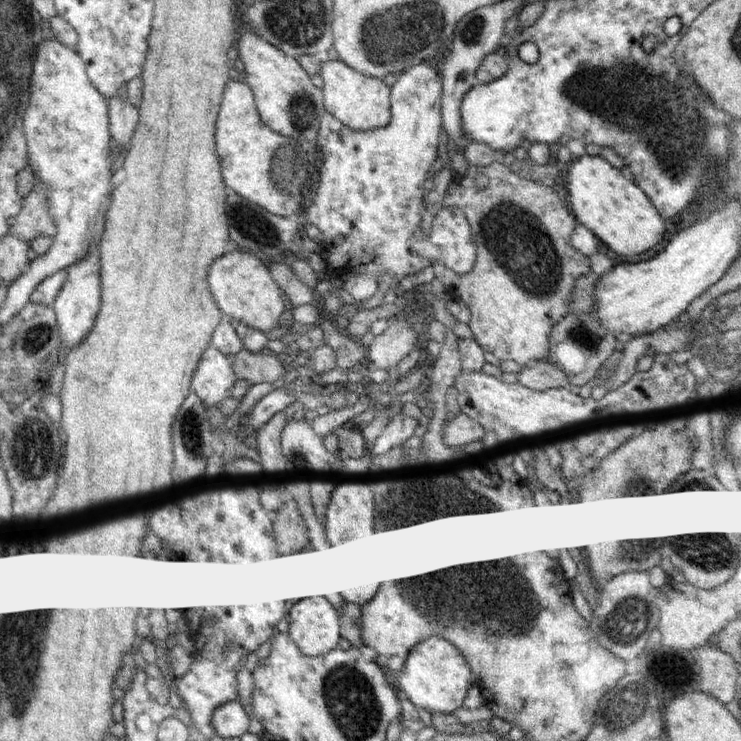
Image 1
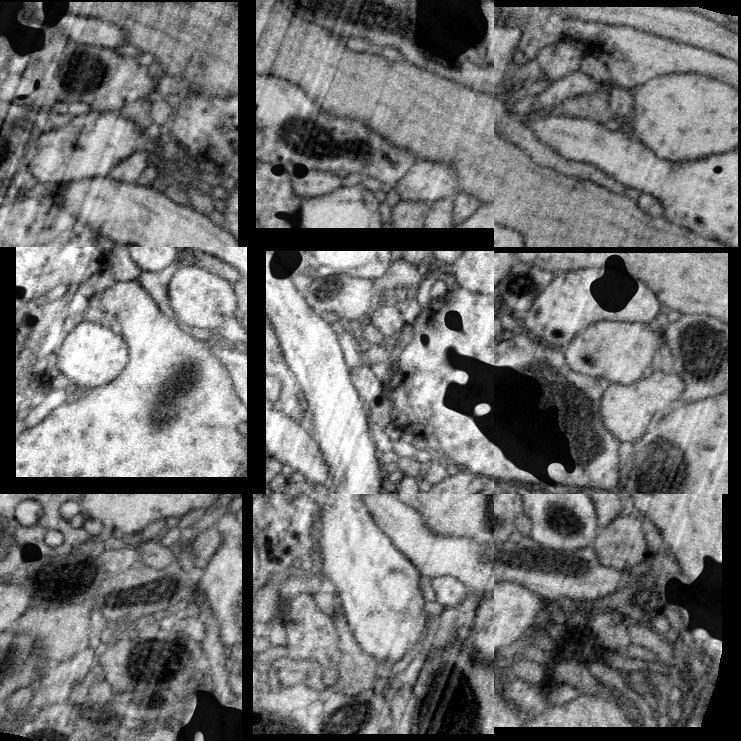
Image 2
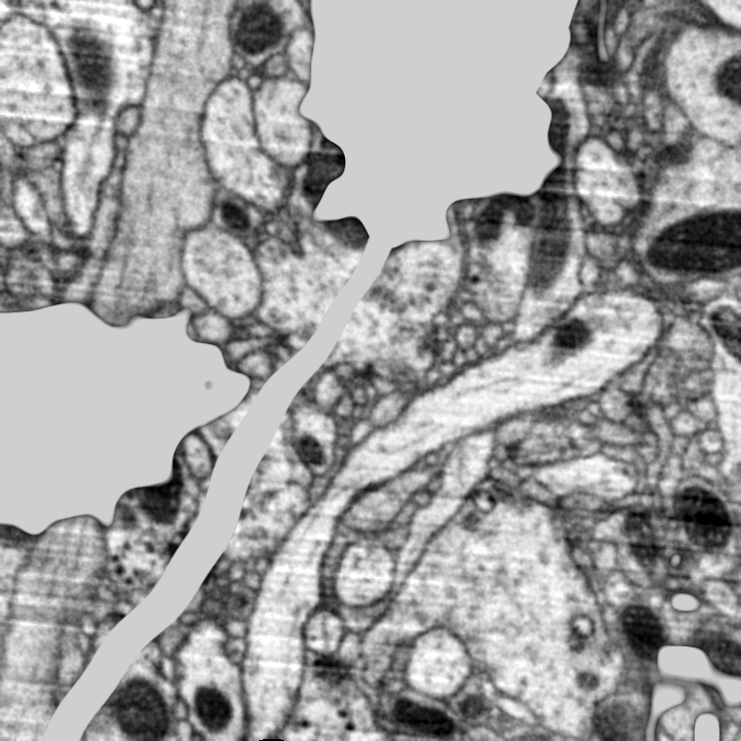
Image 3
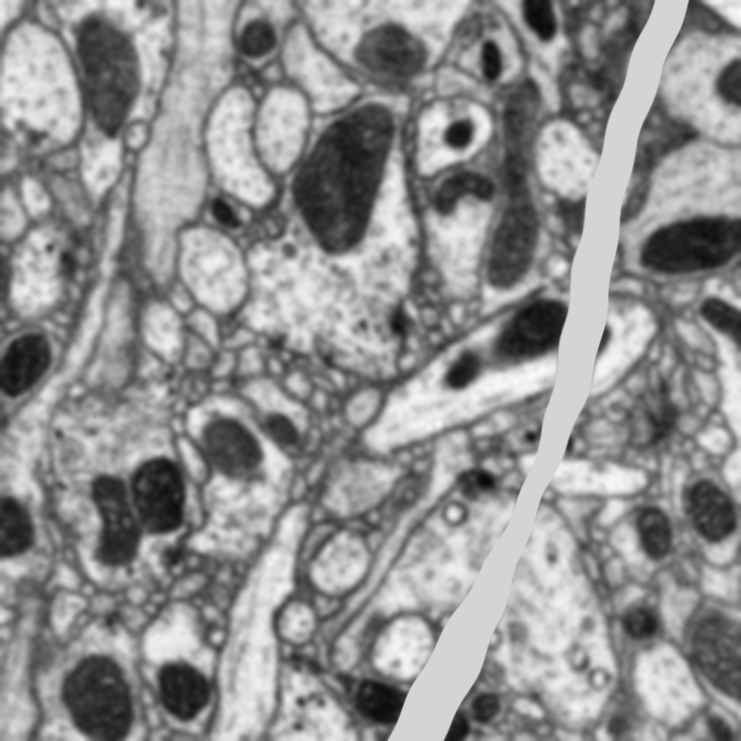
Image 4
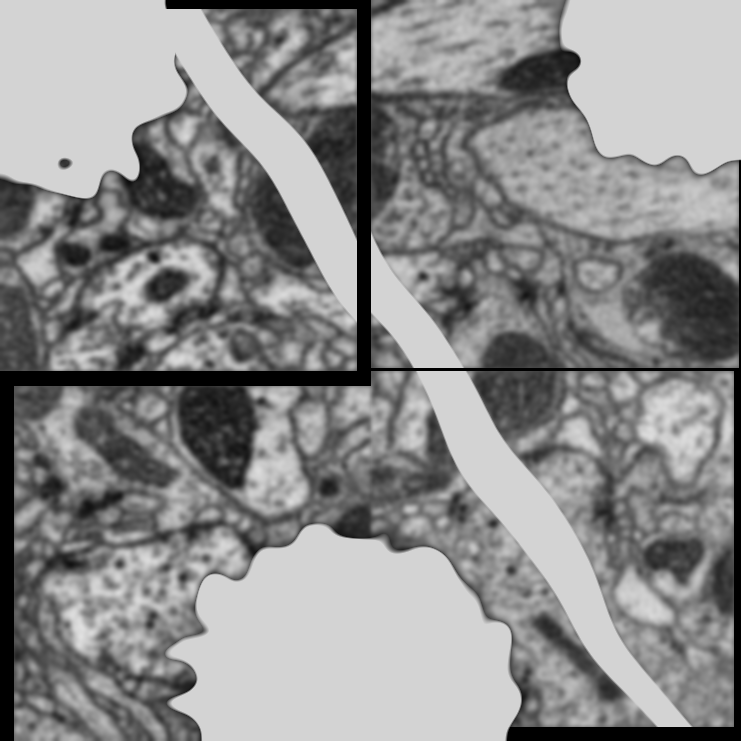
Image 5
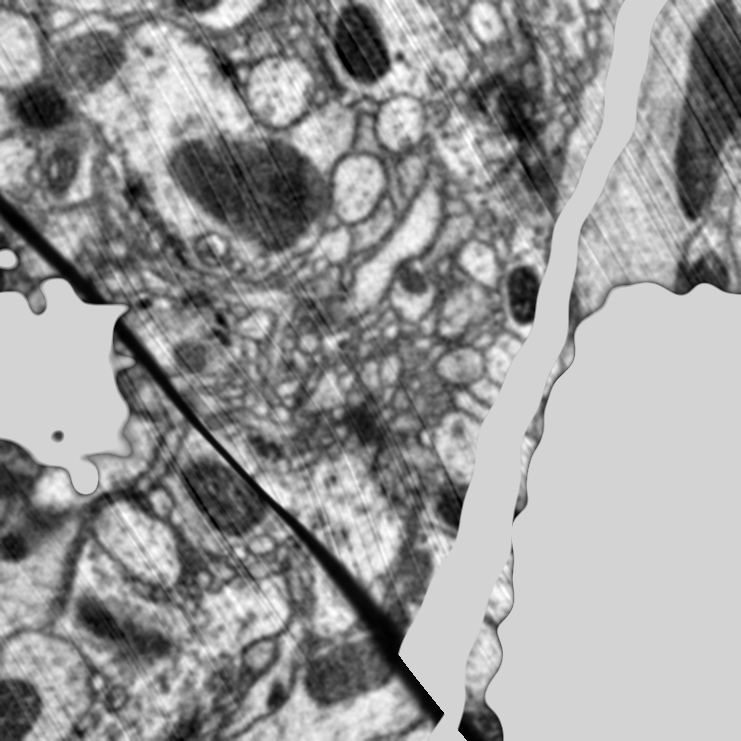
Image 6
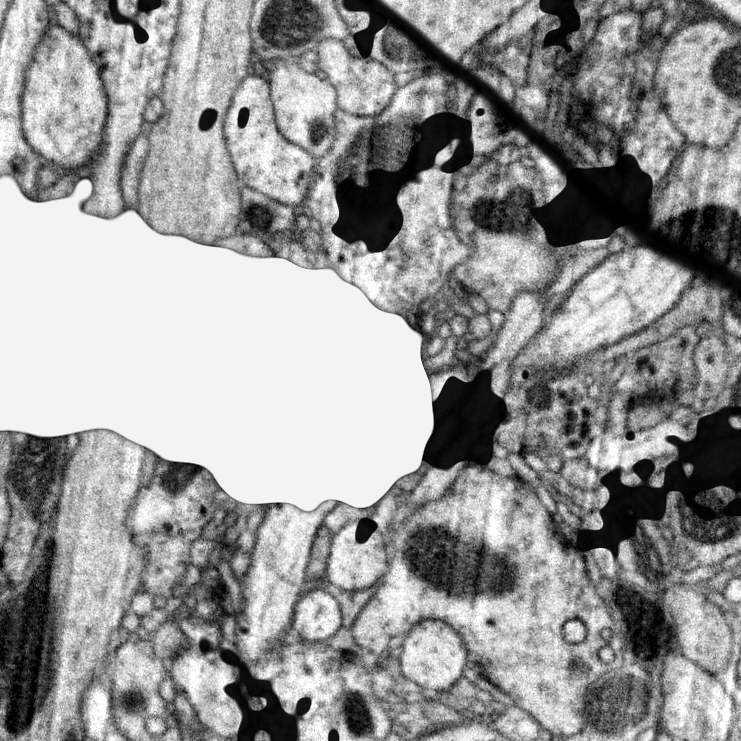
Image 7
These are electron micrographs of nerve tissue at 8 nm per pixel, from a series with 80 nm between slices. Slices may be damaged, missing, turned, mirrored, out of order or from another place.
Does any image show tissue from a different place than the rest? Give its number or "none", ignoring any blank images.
5

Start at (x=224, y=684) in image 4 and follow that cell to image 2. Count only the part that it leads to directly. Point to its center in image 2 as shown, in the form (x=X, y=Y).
(x=377, y=590)

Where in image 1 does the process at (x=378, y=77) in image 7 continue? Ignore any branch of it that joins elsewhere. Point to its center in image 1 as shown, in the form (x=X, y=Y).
(x=358, y=101)

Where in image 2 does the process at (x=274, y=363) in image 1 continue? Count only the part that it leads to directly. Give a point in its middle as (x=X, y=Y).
(x=407, y=218)

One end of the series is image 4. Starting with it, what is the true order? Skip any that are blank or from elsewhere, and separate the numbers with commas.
4, 3, 2, 7, 6, 1

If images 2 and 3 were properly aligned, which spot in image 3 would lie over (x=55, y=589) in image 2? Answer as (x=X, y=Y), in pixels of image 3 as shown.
(x=655, y=639)

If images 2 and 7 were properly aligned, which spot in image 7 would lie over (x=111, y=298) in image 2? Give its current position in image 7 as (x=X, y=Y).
(x=372, y=648)

